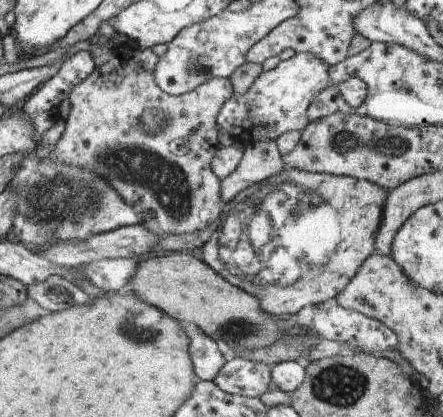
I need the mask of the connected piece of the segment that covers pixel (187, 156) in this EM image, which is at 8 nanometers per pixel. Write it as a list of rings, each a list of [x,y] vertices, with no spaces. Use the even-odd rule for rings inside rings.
[[[124,43],[119,48],[113,46],[113,52],[107,62],[96,66],[85,80],[71,89],[71,112],[65,120],[63,136],[52,150],[52,162],[97,172],[133,210],[141,212],[145,226],[159,237],[187,235],[209,228],[221,214],[221,178],[215,174],[211,162],[219,144],[216,120],[233,95],[230,78],[212,78],[191,92],[170,95],[156,82],[158,56],[150,47]],[[146,110],[163,111],[168,126],[157,134],[141,130],[140,118]]]

